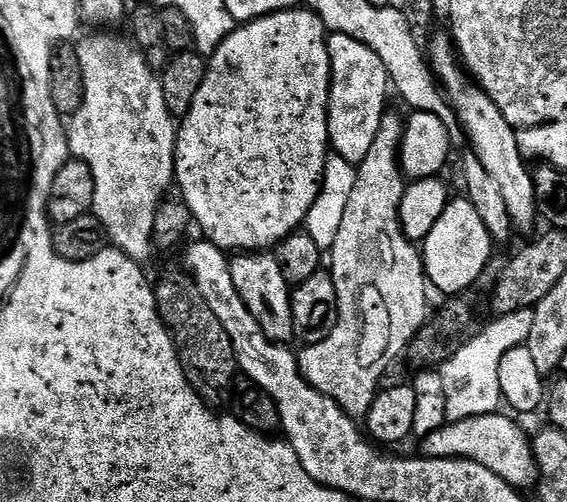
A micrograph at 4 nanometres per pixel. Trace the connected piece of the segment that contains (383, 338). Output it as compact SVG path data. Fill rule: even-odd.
M388 112L377 127L373 147L356 171L353 195L346 204L336 242L329 250L329 272L337 287L337 323L321 343L309 345L298 354L299 370L313 388L333 399L347 412L348 417L366 418L371 410L377 386L371 381L359 381L359 373L379 373L383 365L391 365L407 352L408 345L429 320L427 289L429 282L423 270L423 255L416 242L403 233L399 222L399 204L403 198L405 178L399 167L399 143L403 139L405 121L401 116Z

